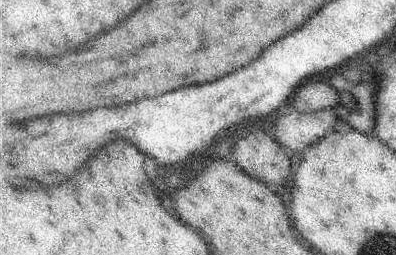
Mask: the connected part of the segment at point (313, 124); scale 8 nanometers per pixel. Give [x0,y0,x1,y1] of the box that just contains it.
[276,107,340,153]

